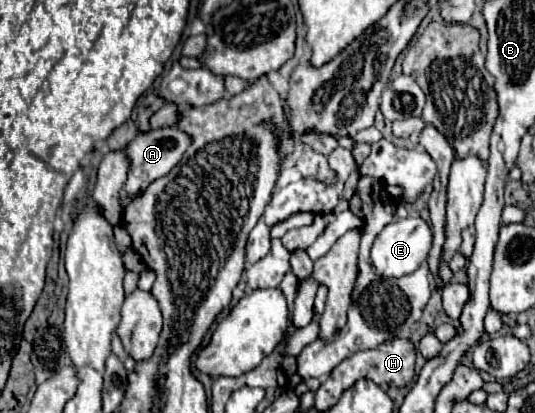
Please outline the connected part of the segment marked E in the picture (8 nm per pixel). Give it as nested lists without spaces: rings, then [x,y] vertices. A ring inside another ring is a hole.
[[[406,217],[400,221],[392,221],[388,223],[382,233],[376,237],[372,251],[370,251],[370,261],[374,271],[384,277],[404,277],[412,271],[416,271],[420,267],[420,263],[426,261],[428,253],[432,247],[432,231],[428,227],[428,223],[422,217]]]

